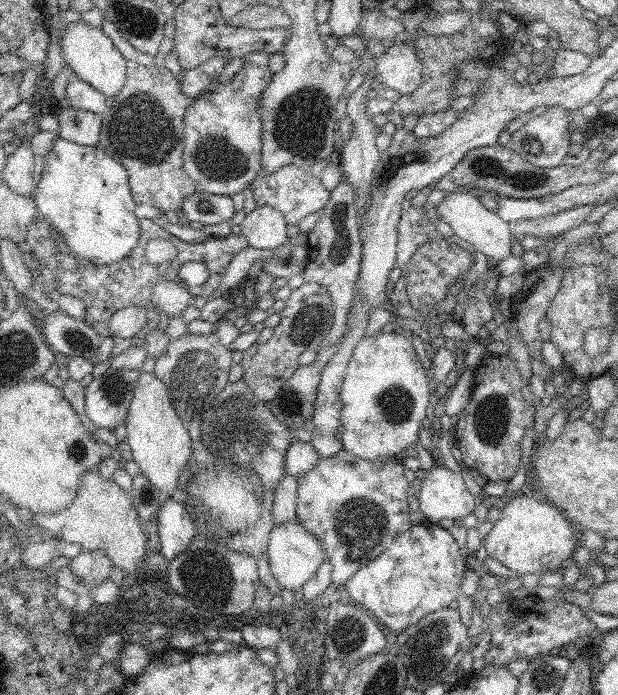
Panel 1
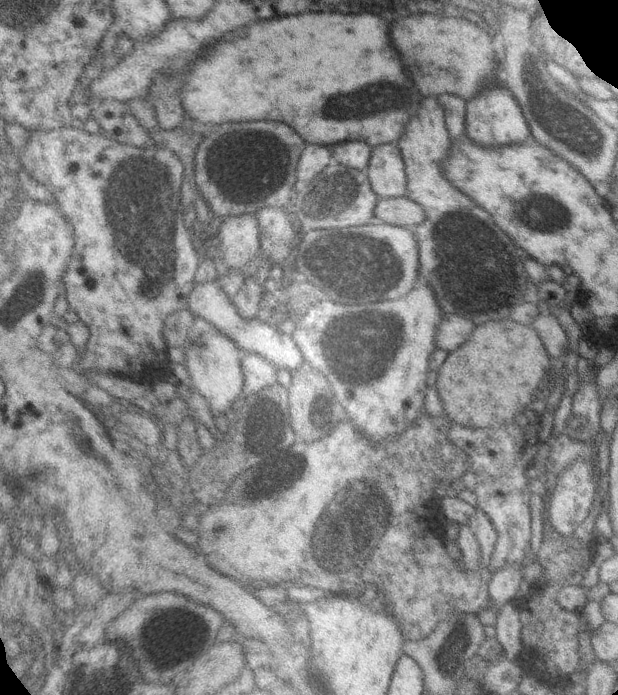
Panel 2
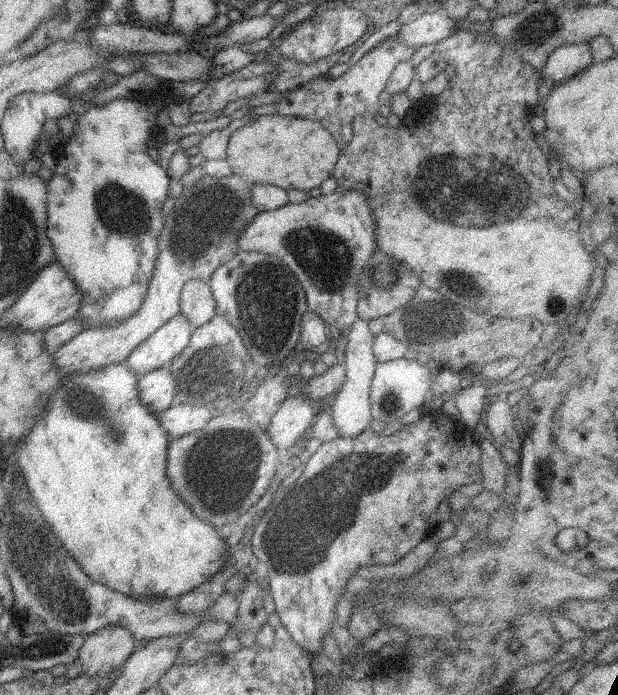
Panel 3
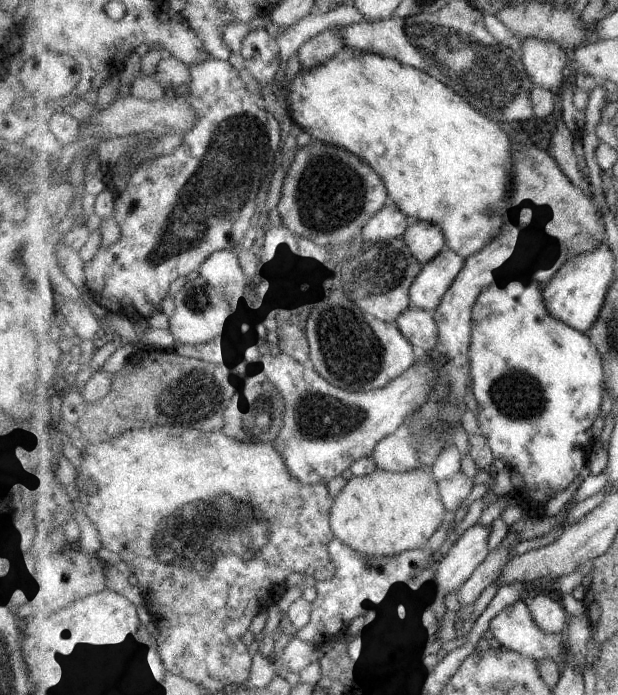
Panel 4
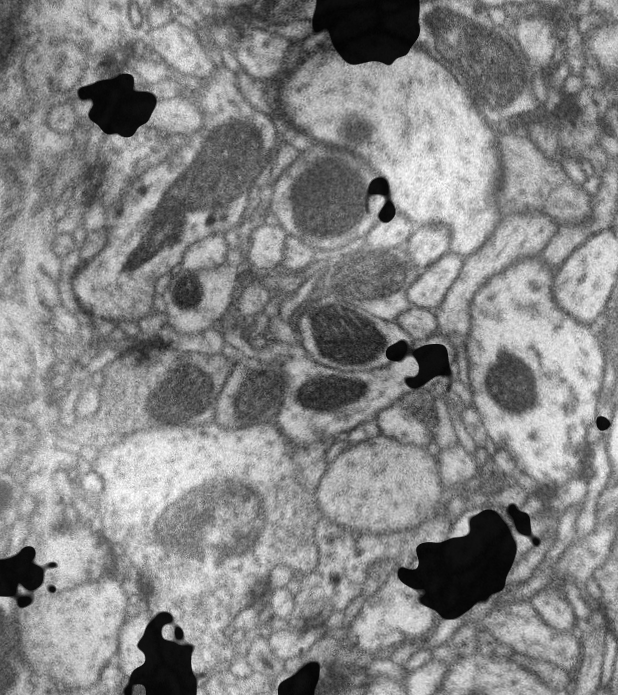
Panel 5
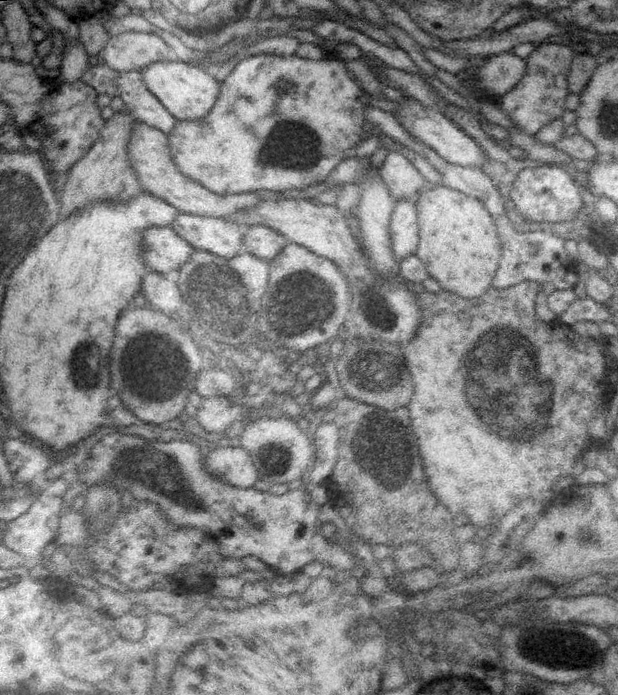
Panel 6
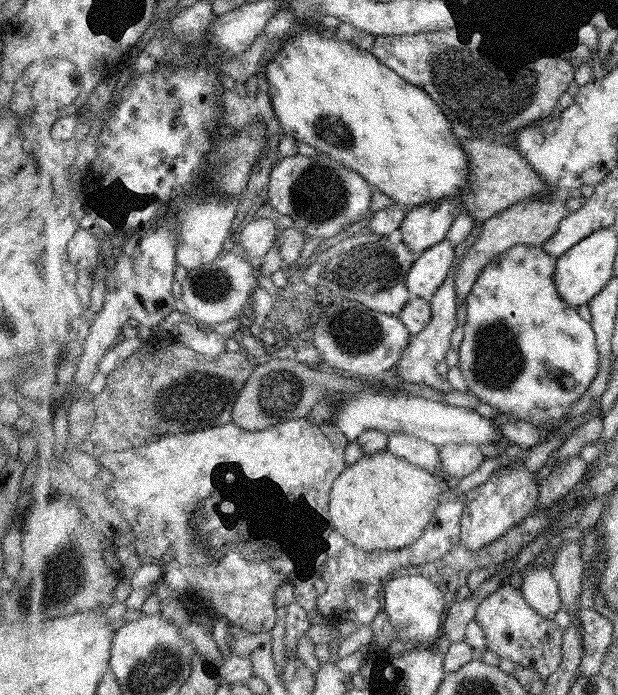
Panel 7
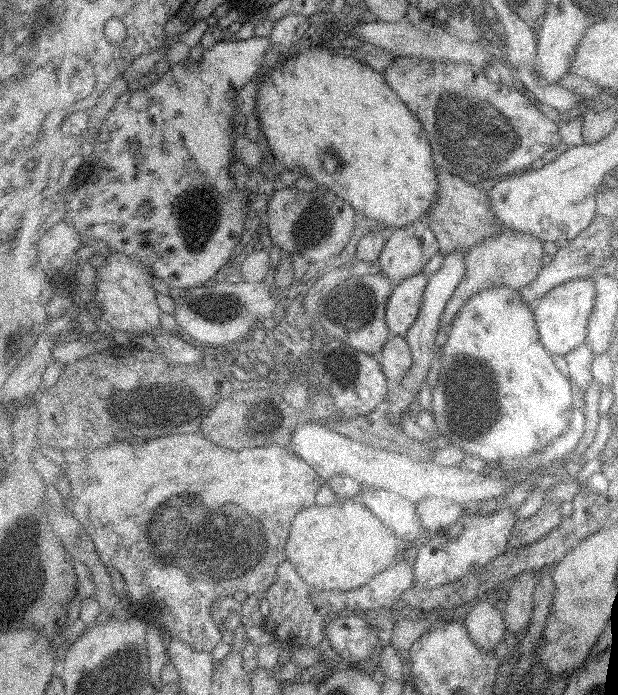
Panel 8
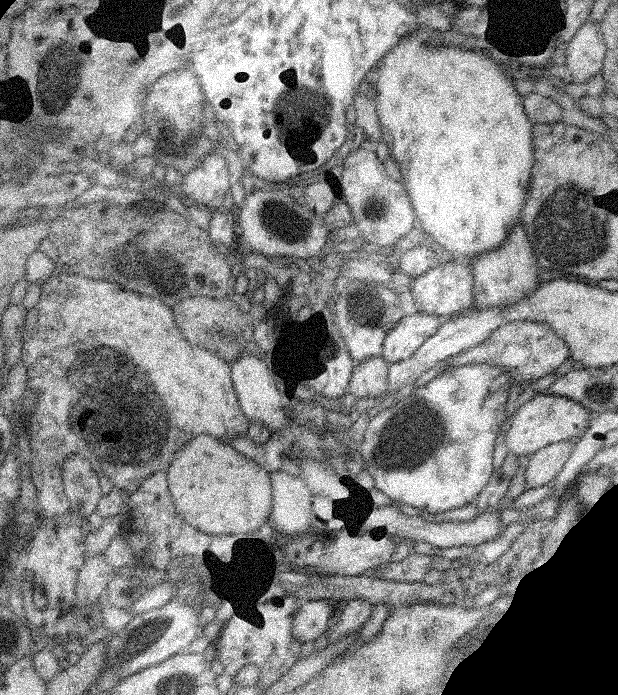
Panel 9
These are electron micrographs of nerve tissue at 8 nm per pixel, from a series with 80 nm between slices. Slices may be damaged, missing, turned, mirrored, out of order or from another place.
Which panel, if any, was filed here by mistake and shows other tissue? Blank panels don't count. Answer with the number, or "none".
1

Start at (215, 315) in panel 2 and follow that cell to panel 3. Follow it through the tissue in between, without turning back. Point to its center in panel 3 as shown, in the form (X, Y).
(348, 408)

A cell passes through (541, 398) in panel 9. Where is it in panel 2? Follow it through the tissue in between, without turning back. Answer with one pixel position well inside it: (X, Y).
(496, 119)

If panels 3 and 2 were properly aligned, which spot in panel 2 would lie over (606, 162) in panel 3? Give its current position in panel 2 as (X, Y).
(311, 638)

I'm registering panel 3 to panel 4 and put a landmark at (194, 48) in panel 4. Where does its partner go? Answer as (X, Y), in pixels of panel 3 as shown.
(304, 652)

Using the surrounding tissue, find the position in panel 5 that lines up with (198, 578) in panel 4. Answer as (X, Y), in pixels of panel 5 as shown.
(187, 569)

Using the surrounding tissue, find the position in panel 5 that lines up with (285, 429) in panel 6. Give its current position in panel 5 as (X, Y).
(223, 300)

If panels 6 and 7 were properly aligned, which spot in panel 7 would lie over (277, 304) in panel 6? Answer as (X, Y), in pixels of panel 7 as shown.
(354, 317)

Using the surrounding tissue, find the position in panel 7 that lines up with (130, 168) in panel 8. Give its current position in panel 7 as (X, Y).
(130, 156)

